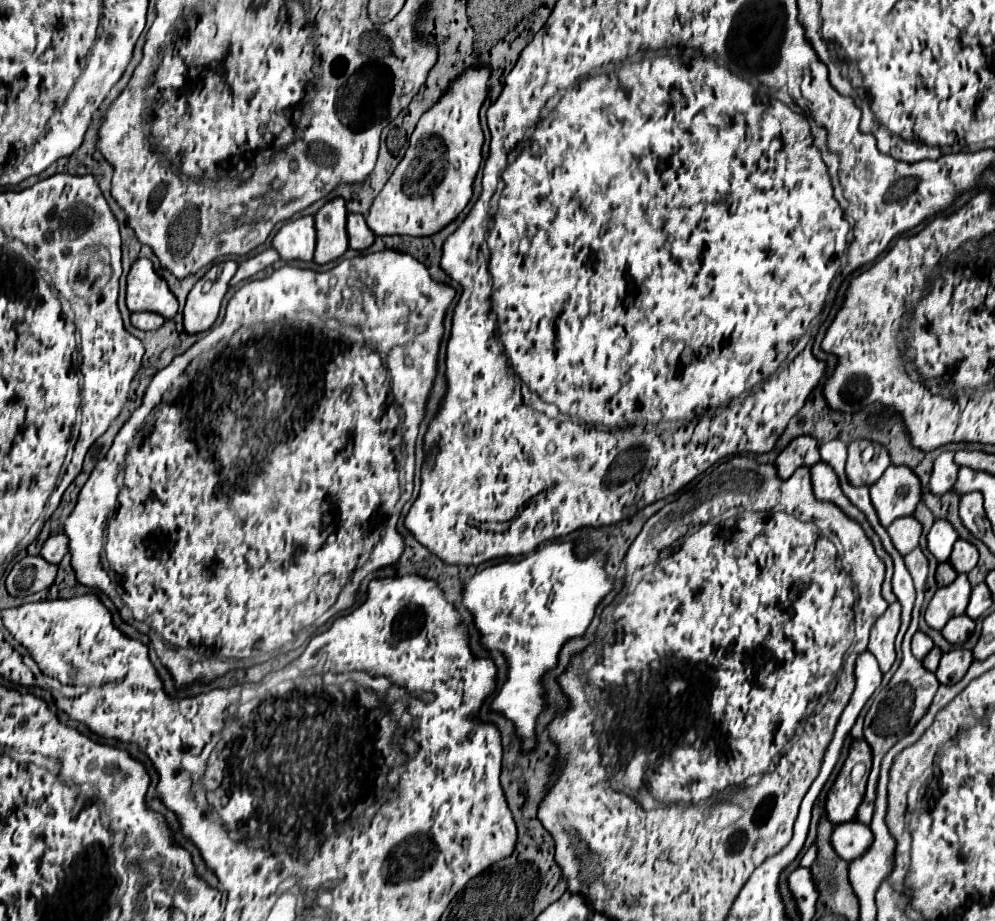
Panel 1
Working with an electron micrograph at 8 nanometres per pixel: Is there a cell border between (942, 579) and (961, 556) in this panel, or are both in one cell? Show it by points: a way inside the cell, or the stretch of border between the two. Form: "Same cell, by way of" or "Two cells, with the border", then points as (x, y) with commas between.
Two cells, with the border (948, 561), (951, 563), (951, 566), (953, 566), (953, 568), (958, 573)

